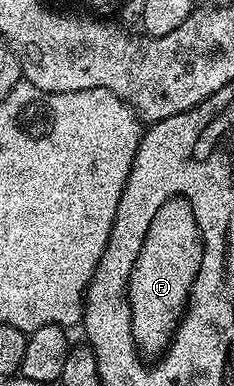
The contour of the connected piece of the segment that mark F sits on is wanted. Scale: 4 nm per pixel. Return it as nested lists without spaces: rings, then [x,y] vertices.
[[[174,197],[161,205],[153,217],[145,243],[130,273],[127,311],[131,315],[131,335],[136,345],[145,353],[162,354],[172,342],[178,325],[186,312],[197,275],[200,273],[201,259],[204,258],[203,236],[197,223],[193,207],[185,197]]]

